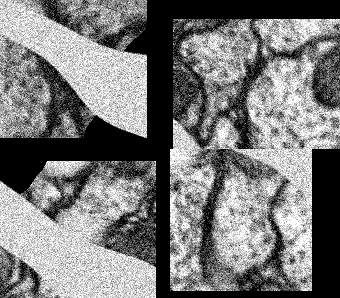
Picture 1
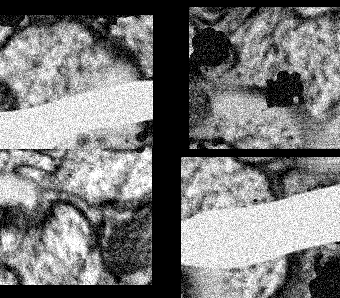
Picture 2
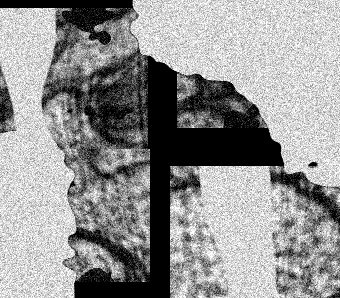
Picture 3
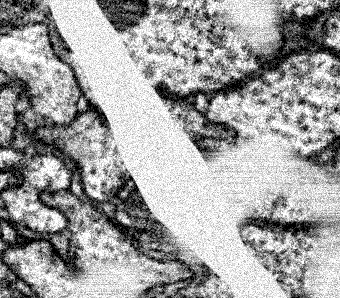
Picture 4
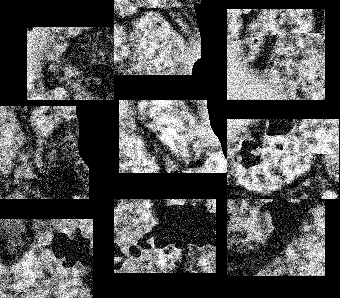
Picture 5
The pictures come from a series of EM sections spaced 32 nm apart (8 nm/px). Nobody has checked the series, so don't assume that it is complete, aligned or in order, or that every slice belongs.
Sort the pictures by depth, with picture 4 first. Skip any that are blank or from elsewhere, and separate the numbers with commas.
4, 3, 1, 2, 5

